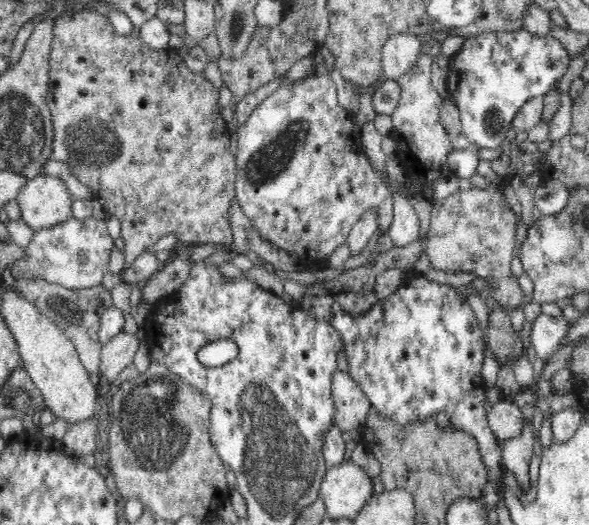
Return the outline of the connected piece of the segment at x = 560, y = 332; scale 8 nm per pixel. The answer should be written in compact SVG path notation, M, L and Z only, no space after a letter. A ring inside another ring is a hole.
M542 313L533 323L531 330L531 350L536 353L536 358L543 362L555 353L560 346L560 341L566 336L568 324L564 315L558 317Z

